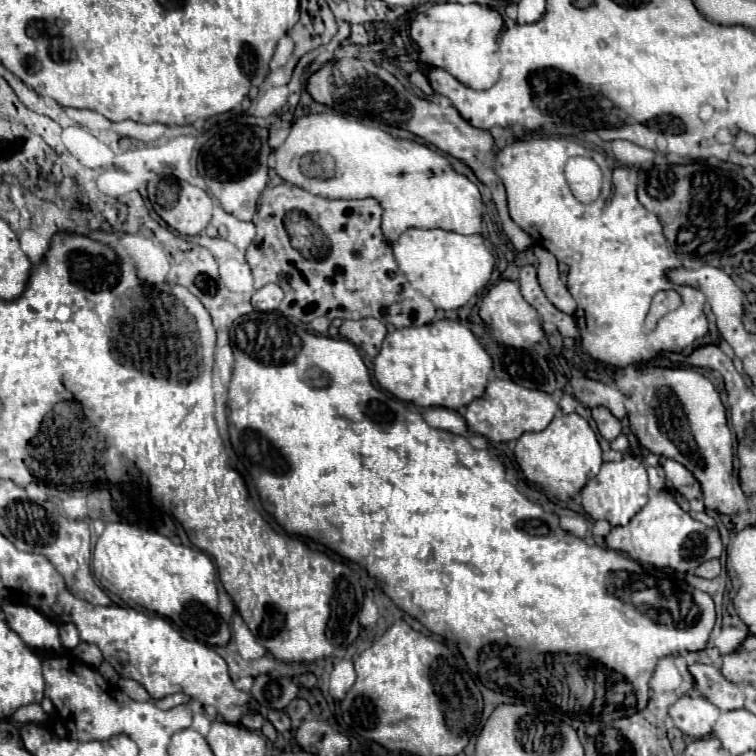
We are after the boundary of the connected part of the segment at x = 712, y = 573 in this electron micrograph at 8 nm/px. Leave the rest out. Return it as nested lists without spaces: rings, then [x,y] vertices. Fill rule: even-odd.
[[[707,560],[695,570],[695,574],[701,578],[715,578],[721,574],[721,562],[719,560]]]

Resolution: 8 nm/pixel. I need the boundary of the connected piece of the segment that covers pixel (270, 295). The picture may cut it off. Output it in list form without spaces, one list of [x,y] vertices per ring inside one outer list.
[[[267,284],[253,294],[251,304],[259,312],[273,312],[279,308],[281,300],[283,300],[283,290],[277,284]]]

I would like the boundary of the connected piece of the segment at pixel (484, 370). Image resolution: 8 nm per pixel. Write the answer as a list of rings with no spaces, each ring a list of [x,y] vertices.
[[[437,320],[425,326],[389,332],[373,366],[379,386],[389,390],[399,400],[425,408],[443,406],[451,410],[461,410],[475,398],[481,398],[491,370],[491,356],[485,352],[477,336],[455,320]]]

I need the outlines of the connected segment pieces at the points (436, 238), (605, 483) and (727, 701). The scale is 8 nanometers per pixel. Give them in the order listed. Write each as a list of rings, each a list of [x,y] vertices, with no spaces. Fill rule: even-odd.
[[[409,228],[393,244],[393,254],[399,264],[399,270],[403,270],[411,286],[415,286],[415,290],[429,298],[435,308],[457,310],[465,306],[469,298],[475,296],[491,280],[495,259],[491,250],[485,248],[483,244],[485,242],[481,234],[463,236],[441,228],[433,230]]]
[[[625,456],[619,462],[605,462],[601,472],[591,478],[581,490],[583,508],[593,520],[607,520],[611,526],[625,526],[645,504],[649,494],[649,480],[643,462]]]
[[[691,664],[689,672],[695,680],[695,688],[719,710],[743,708],[741,686],[725,680],[721,672],[707,664]]]

